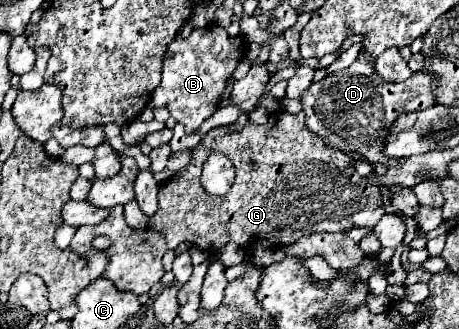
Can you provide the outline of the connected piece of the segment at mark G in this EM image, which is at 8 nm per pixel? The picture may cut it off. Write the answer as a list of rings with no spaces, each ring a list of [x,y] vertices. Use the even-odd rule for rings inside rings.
[[[278,110],[272,112],[268,122],[262,126],[248,122],[240,132],[212,128],[192,150],[190,164],[160,186],[158,210],[150,216],[150,226],[158,232],[164,232],[168,248],[176,248],[180,242],[190,242],[206,254],[214,254],[228,242],[234,242],[246,250],[252,250],[256,246],[274,248],[278,244],[292,244],[298,238],[310,236],[314,232],[340,232],[354,226],[374,228],[382,216],[382,192],[376,184],[370,184],[366,178],[358,176],[356,160],[344,152],[334,152],[320,138],[316,138],[316,134],[306,128],[302,112],[288,114],[284,110]],[[212,150],[220,150],[222,154],[232,158],[232,164],[236,168],[236,182],[224,198],[210,196],[200,188],[200,168],[204,164],[204,158]]]

